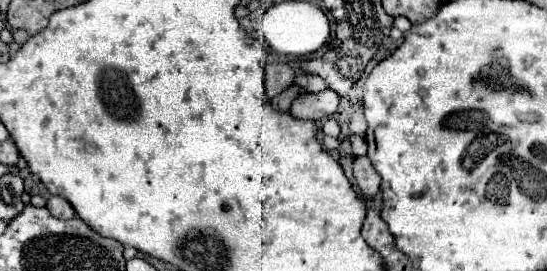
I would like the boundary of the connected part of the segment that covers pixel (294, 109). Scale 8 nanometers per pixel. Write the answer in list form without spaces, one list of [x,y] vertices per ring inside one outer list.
[[[326,89],[322,93],[298,95],[290,105],[290,115],[298,117],[298,119],[316,121],[320,117],[326,117],[326,115],[334,113],[336,107],[338,107],[338,101],[340,101],[340,97],[332,89]]]

